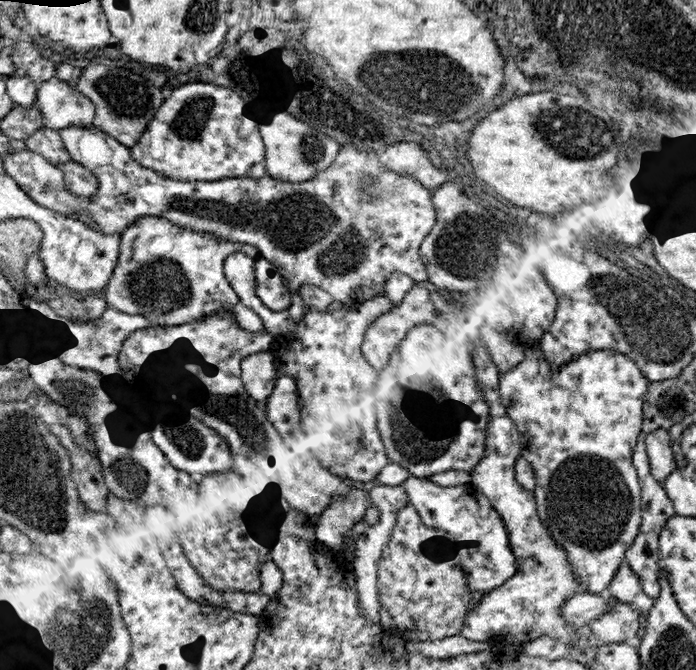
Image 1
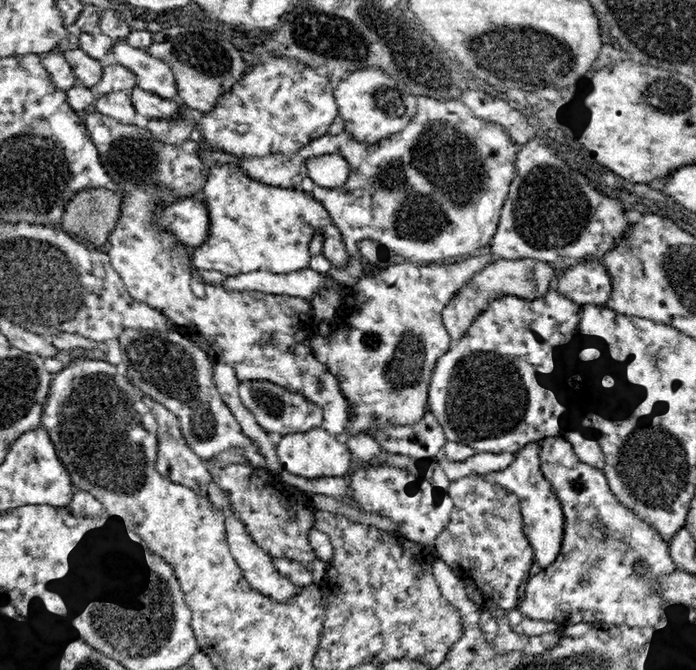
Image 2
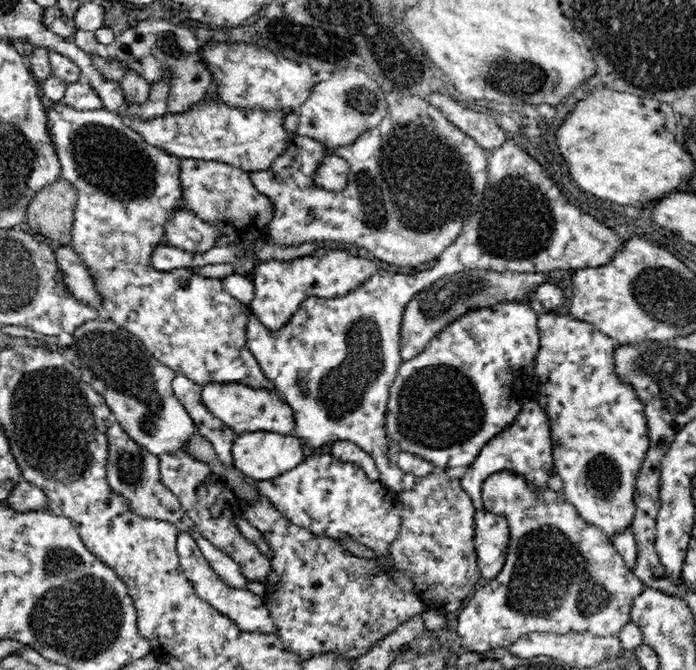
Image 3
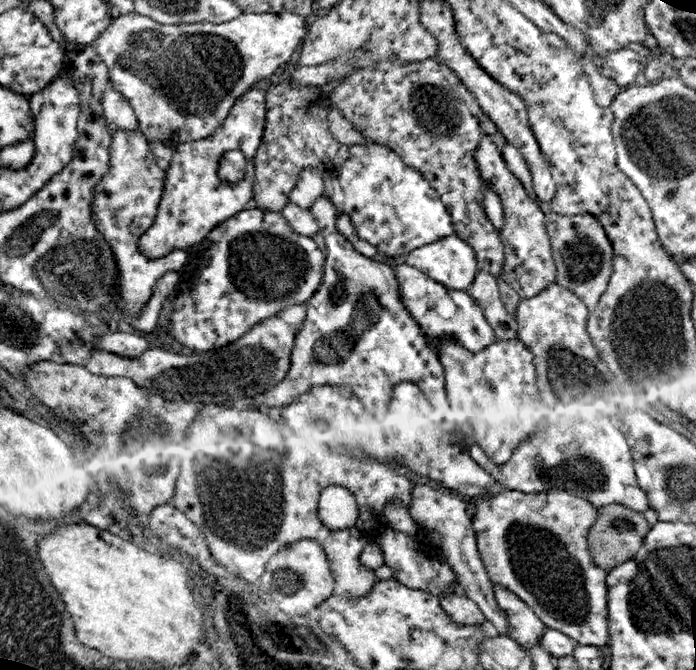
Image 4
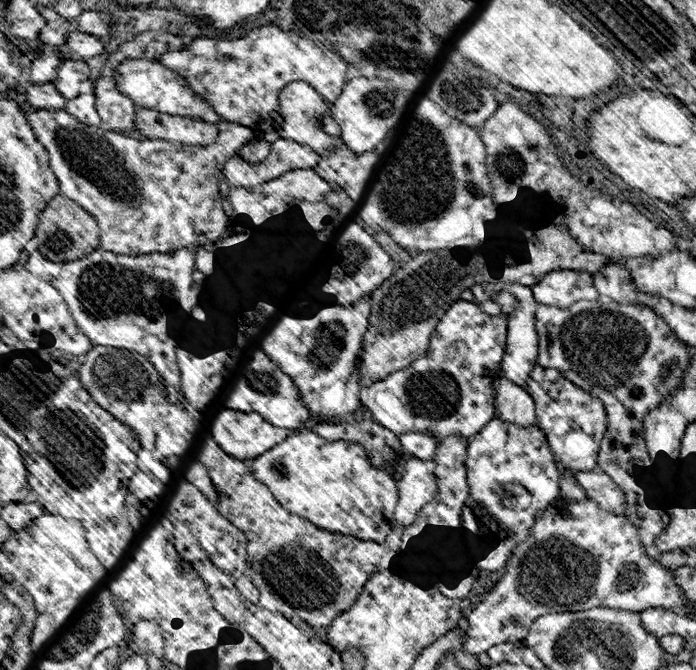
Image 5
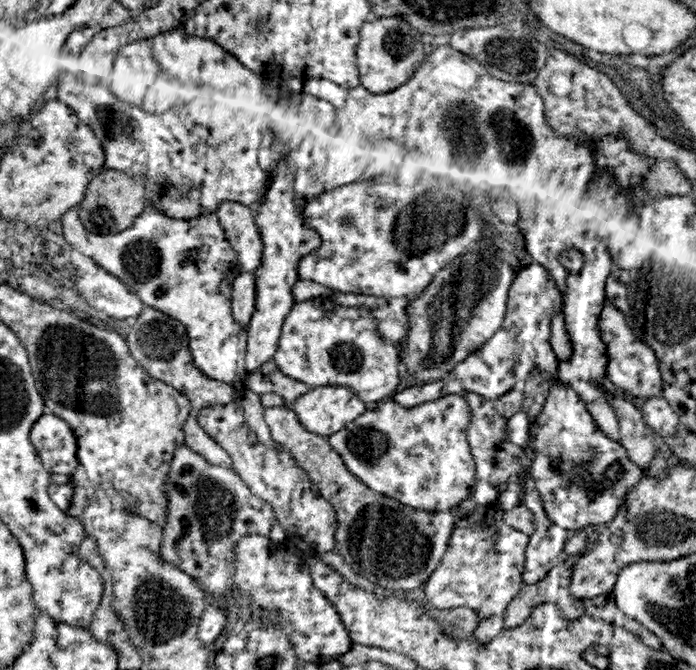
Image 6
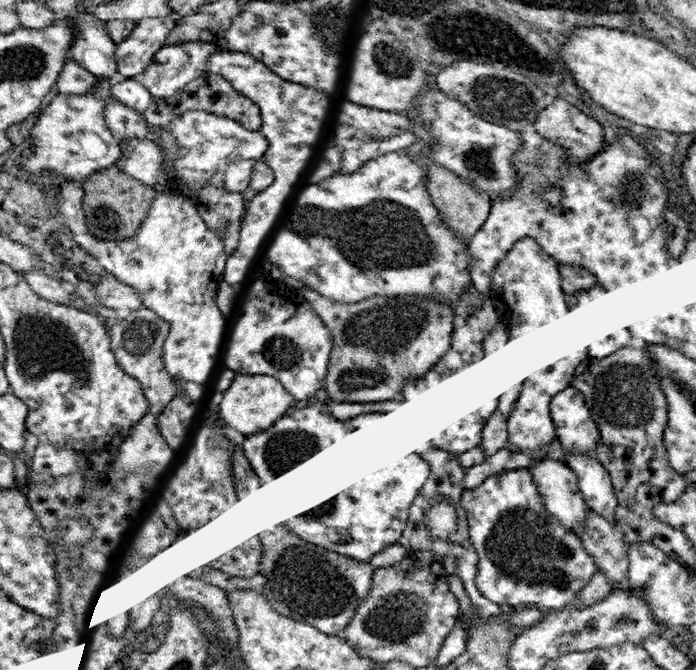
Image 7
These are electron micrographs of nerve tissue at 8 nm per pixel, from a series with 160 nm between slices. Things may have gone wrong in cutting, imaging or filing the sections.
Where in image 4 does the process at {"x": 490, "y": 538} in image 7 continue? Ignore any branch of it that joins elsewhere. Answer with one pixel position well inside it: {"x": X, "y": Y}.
{"x": 194, "y": 201}

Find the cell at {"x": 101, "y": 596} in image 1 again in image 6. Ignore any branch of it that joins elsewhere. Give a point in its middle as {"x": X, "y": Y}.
{"x": 161, "y": 607}

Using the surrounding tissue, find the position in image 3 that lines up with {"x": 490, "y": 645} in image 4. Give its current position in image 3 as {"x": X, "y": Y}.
{"x": 154, "y": 78}

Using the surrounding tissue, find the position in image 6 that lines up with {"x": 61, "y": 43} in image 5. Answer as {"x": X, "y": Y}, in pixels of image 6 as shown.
{"x": 85, "y": 17}

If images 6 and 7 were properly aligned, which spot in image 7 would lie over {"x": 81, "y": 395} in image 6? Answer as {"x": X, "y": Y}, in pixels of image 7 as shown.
{"x": 51, "y": 383}

